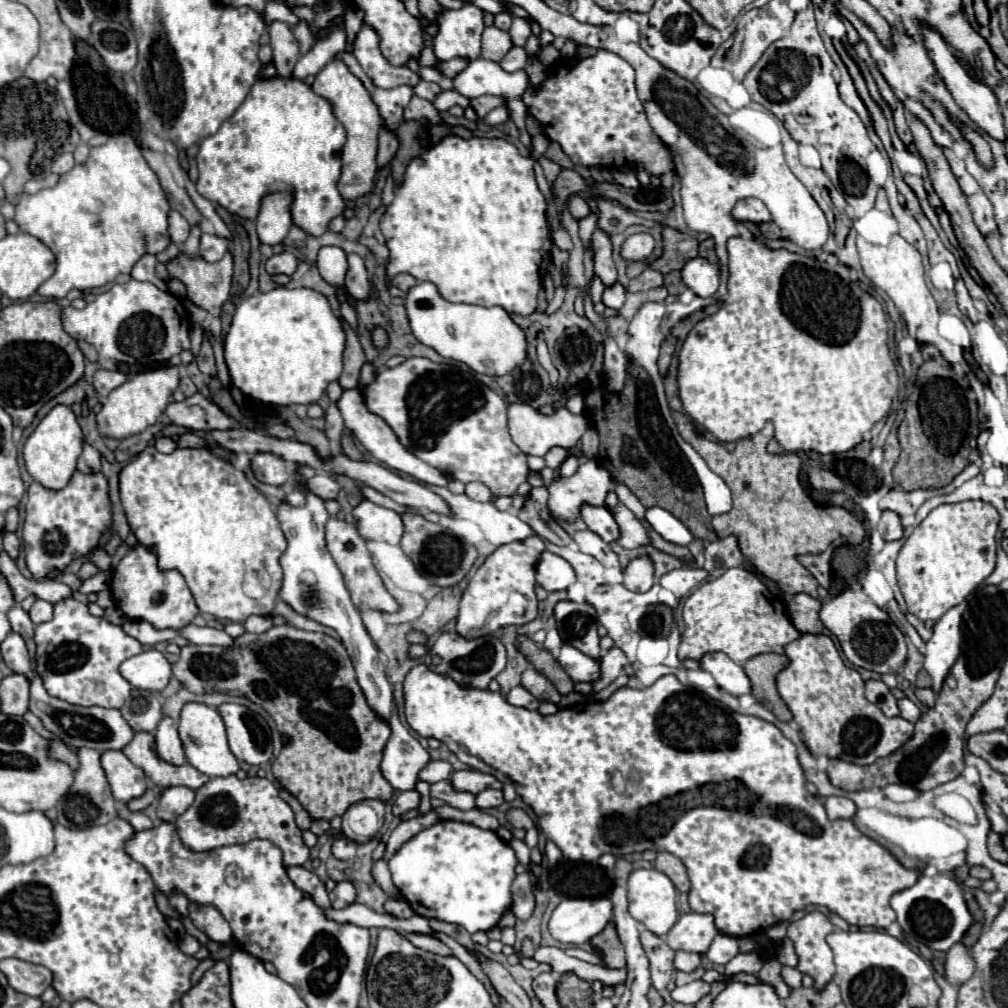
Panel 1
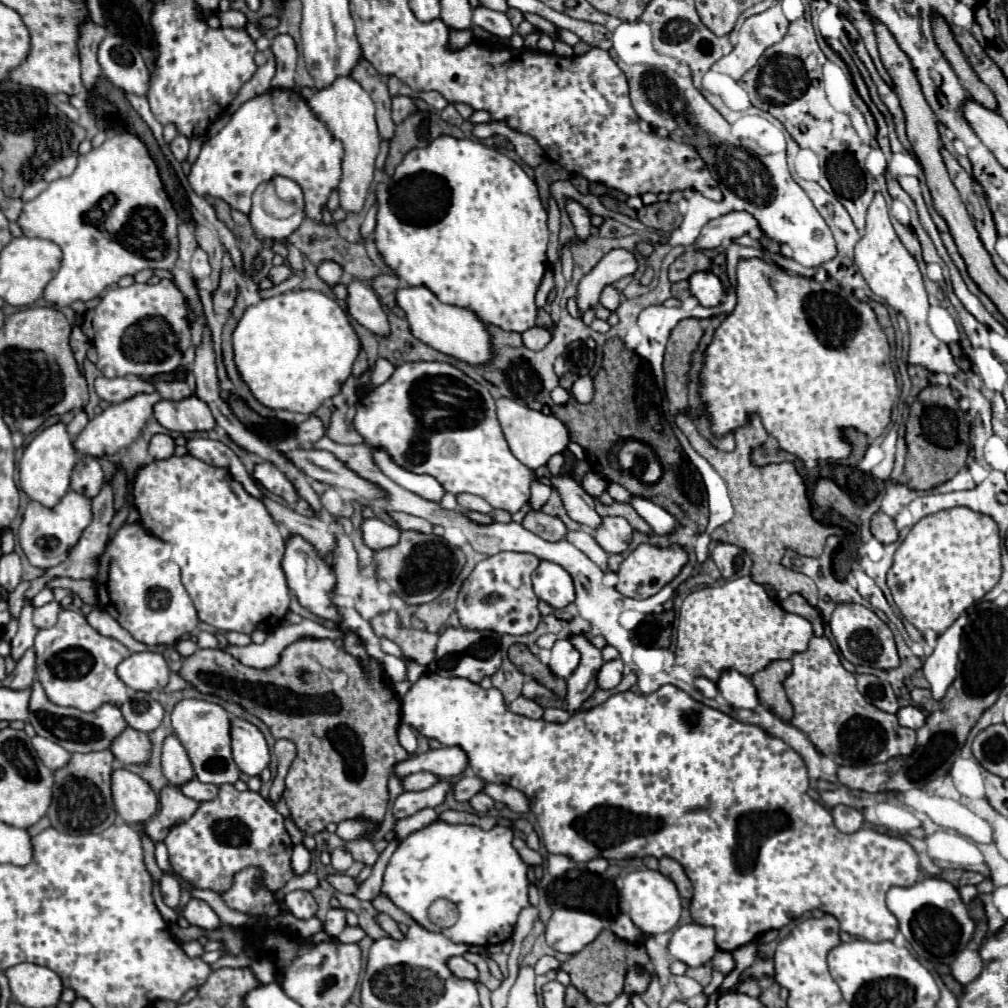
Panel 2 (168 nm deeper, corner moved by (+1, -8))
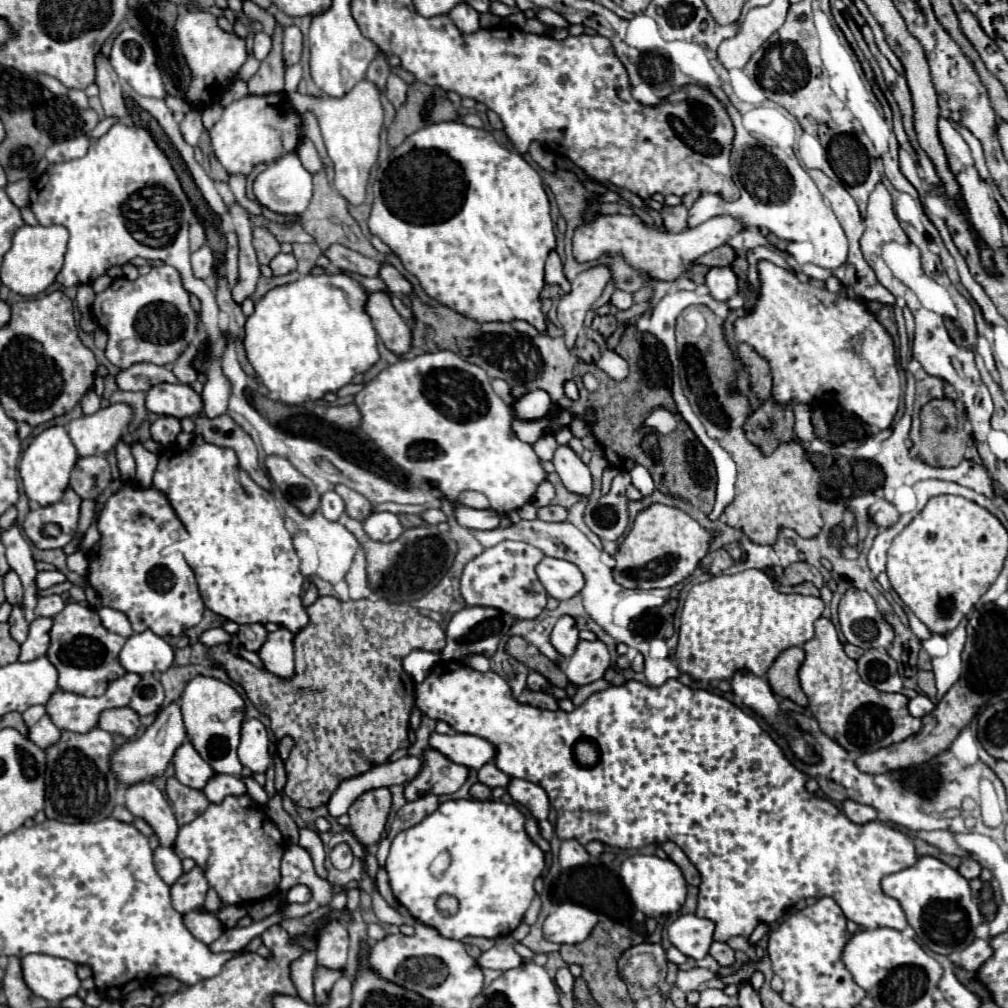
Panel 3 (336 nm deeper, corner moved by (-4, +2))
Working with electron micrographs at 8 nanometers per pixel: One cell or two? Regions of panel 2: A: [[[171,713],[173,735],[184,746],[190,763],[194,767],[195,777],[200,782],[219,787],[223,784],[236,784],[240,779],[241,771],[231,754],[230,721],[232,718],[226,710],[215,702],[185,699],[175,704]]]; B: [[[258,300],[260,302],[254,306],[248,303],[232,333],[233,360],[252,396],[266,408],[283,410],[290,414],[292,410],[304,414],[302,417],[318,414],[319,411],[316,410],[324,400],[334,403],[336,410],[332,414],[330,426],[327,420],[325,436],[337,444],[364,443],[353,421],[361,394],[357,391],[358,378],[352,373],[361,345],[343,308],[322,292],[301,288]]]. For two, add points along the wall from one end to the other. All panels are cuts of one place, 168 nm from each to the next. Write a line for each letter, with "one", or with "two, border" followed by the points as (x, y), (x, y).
A: one
B: two, border (351, 373), (339, 387), (329, 401)

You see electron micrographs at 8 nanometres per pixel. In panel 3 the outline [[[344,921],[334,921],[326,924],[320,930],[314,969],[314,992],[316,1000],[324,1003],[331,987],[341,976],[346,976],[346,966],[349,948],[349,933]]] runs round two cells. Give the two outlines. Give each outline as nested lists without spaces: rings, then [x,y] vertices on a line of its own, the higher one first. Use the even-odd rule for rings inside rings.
[[[334,921],[326,924],[320,930],[316,954],[316,967],[328,970],[346,971],[349,933],[344,921]]]
[[[322,967],[314,969],[314,992],[316,1000],[324,1003],[327,1000],[331,987],[341,976],[346,976],[347,972],[343,970],[328,970]]]

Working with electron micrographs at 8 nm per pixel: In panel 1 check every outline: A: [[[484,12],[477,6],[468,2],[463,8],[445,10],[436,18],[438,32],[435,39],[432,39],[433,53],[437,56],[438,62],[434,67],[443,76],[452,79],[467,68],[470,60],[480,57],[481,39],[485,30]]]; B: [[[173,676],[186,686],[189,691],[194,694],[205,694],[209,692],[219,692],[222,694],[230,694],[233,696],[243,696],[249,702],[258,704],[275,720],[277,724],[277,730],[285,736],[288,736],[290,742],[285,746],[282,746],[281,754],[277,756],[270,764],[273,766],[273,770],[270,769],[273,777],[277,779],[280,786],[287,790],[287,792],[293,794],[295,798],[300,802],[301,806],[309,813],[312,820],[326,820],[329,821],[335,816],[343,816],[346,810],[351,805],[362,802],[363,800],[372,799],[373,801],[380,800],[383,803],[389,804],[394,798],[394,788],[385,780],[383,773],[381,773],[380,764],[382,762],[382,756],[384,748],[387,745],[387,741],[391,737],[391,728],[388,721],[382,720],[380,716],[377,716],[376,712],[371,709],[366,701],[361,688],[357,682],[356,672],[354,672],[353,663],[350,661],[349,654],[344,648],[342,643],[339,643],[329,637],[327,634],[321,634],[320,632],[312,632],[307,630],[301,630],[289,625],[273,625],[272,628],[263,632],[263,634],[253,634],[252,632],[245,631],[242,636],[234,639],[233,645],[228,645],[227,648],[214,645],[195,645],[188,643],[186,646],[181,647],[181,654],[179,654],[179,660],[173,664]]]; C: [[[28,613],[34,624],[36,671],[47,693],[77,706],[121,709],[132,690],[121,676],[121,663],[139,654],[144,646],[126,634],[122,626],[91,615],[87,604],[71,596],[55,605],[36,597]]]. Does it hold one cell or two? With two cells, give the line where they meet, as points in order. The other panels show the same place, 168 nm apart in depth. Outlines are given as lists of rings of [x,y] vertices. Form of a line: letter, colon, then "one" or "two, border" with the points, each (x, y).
A: two, border (438, 60), (458, 56), (469, 60)
B: one
C: two, border (54, 605), (52, 617), (47, 621), (34, 625)

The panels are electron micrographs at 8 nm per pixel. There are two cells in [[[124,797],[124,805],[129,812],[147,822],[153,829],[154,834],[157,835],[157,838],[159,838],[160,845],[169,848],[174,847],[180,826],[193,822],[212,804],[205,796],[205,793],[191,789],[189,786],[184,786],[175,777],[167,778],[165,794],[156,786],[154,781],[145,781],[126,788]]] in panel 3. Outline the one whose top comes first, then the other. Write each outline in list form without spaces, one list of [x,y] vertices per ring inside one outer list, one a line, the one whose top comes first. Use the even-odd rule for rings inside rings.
[[[175,777],[167,778],[165,795],[170,805],[172,805],[173,812],[177,817],[177,823],[180,826],[193,822],[212,804],[205,796],[205,793],[184,786]]]
[[[154,781],[140,782],[125,789],[126,808],[137,818],[147,822],[163,847],[172,848],[180,830],[177,817],[166,795]]]

